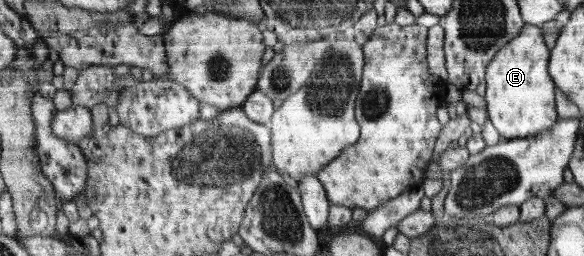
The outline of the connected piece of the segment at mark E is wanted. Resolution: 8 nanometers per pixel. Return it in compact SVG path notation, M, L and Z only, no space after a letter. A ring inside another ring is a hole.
M525 25L496 54L487 70L487 114L501 140L533 137L549 131L560 119L555 110L555 83L548 75L548 46L538 26Z

